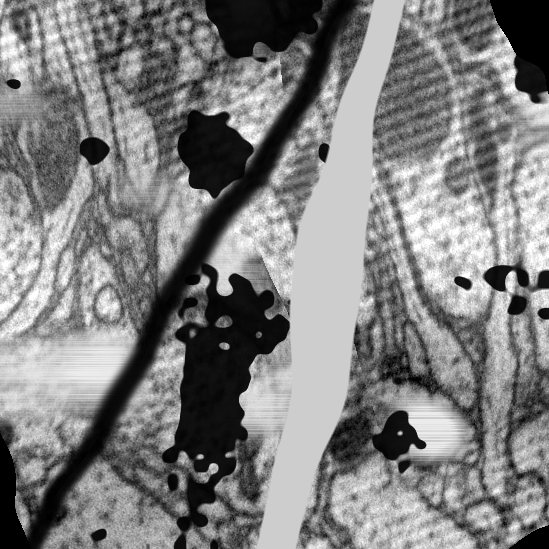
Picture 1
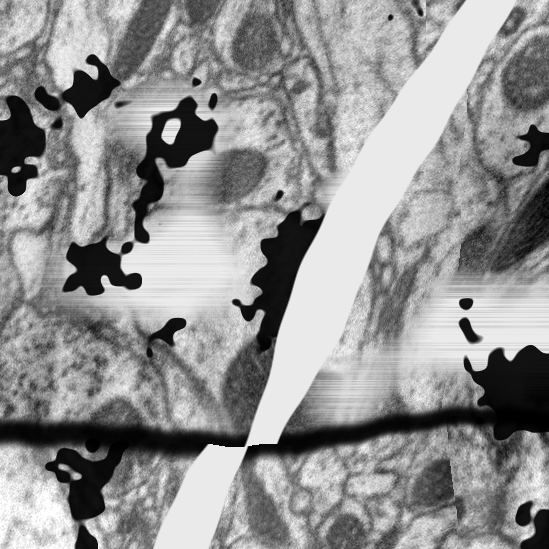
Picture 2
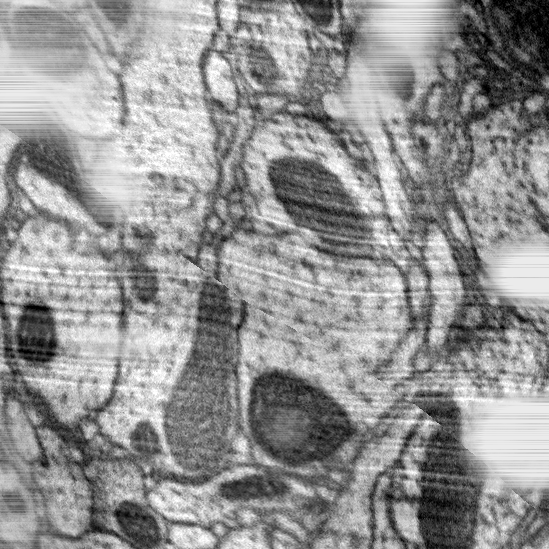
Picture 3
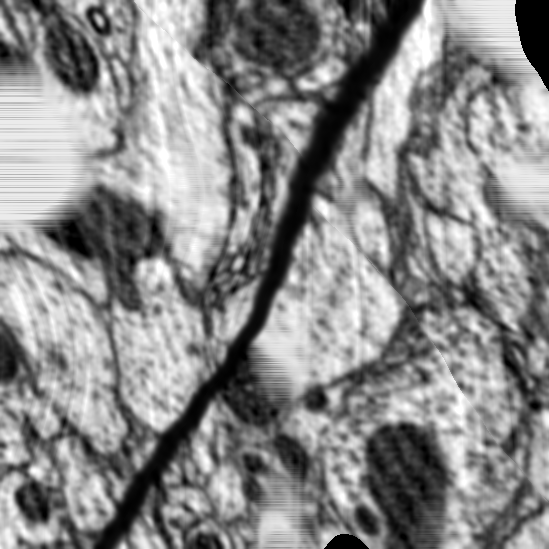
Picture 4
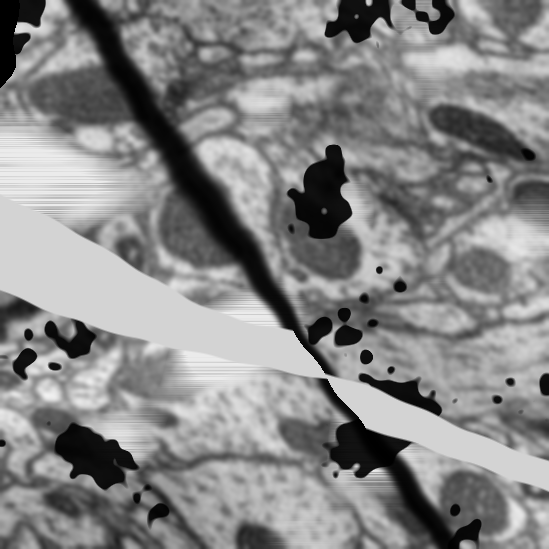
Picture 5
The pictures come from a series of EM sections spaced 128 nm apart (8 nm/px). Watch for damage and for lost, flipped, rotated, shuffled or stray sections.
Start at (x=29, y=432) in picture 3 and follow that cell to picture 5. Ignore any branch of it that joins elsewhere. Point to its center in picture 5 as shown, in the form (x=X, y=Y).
(x=179, y=540)

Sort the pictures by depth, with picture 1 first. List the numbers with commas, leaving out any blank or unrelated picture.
1, 4, 2, 5, 3

